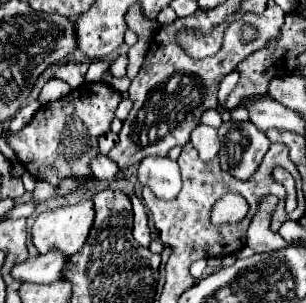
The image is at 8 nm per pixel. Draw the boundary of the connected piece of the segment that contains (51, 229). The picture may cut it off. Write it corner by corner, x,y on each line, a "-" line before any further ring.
91,201
45,211
35,219
31,227
33,245
41,255
49,253
51,249
57,249
65,257
71,257
77,251
81,251
91,225
93,225

